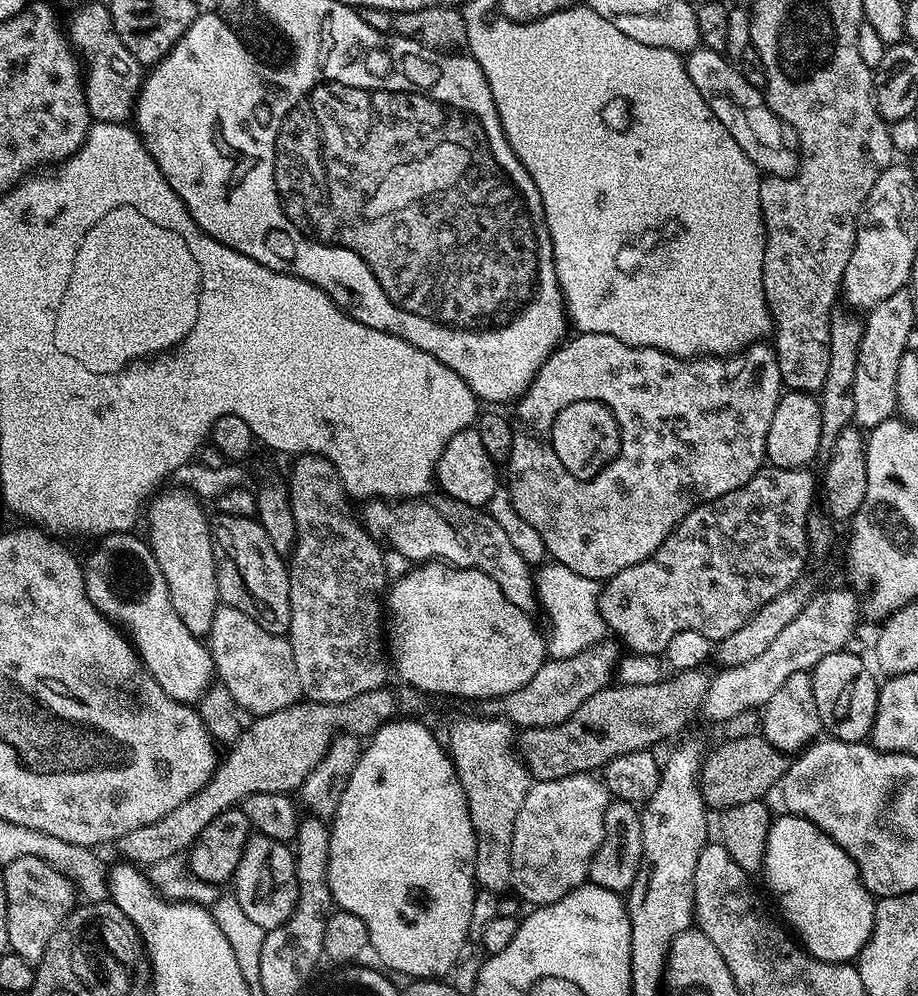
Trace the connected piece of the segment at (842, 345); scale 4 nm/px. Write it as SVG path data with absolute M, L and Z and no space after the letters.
M844 306L832 310L830 318L830 370L826 370L826 382L819 393L822 410L821 453L828 454L835 449L836 440L854 421L854 374L858 370L858 350L864 334L864 320L855 311Z

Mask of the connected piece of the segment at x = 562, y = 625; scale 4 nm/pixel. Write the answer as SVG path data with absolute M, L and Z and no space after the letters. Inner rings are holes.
M555 562L545 563L534 579L539 607L542 612L544 608L552 627L552 633L546 636L546 648L553 659L577 656L605 639L606 629L600 613L601 581L582 578L582 574L574 574L574 570Z

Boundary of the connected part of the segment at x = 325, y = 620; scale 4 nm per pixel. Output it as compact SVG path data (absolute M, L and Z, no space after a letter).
M300 454L295 457L296 465L292 468L292 477L287 477L288 501L294 510L294 522L296 523L296 545L290 557L290 571L288 581L290 582L290 608L292 618L286 636L292 642L294 650L294 666L298 670L298 682L305 701L313 700L319 704L337 704L338 702L350 702L352 698L358 698L360 694L366 694L370 690L378 690L389 683L390 656L386 651L386 640L382 635L382 624L380 628L380 608L382 612L382 601L386 596L386 575L384 573L383 558L385 549L377 537L372 536L365 530L361 517L356 516L348 509L350 497L344 491L344 484L338 478L334 466L326 458L321 456L309 456Z

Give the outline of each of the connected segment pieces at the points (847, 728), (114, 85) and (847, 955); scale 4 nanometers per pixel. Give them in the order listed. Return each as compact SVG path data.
M851 650L829 654L810 671L814 686L814 699L818 705L818 718L823 731L829 737L859 744L867 741L872 734L872 727L878 710L880 684L877 673L860 656Z
M107 3L82 5L73 14L72 21L67 21L66 31L86 69L83 73L84 93L93 121L128 124L136 111L136 100L144 85L146 68L138 62L138 58L134 58L134 54L130 54L130 50L126 50L126 46L122 46L122 38L118 38L114 30Z
M777 815L770 826L762 869L762 877L764 876L777 906L780 907L779 915L782 920L784 915L783 923L795 933L808 955L831 964L855 961L872 933L876 900L864 885L858 866L850 858L850 854L846 854L846 850L838 846L838 842L831 840L818 826L814 826L814 822L806 818L783 815Z

